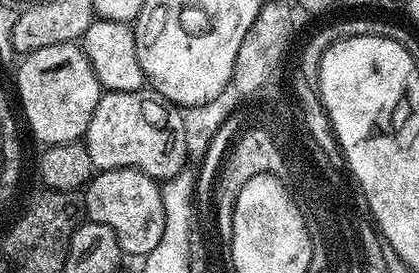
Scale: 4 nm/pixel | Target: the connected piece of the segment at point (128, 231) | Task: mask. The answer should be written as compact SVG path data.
M110 169L93 174L92 182L83 192L87 218L98 225L110 225L125 256L143 257L158 246L167 217L162 205L161 184L138 169Z

